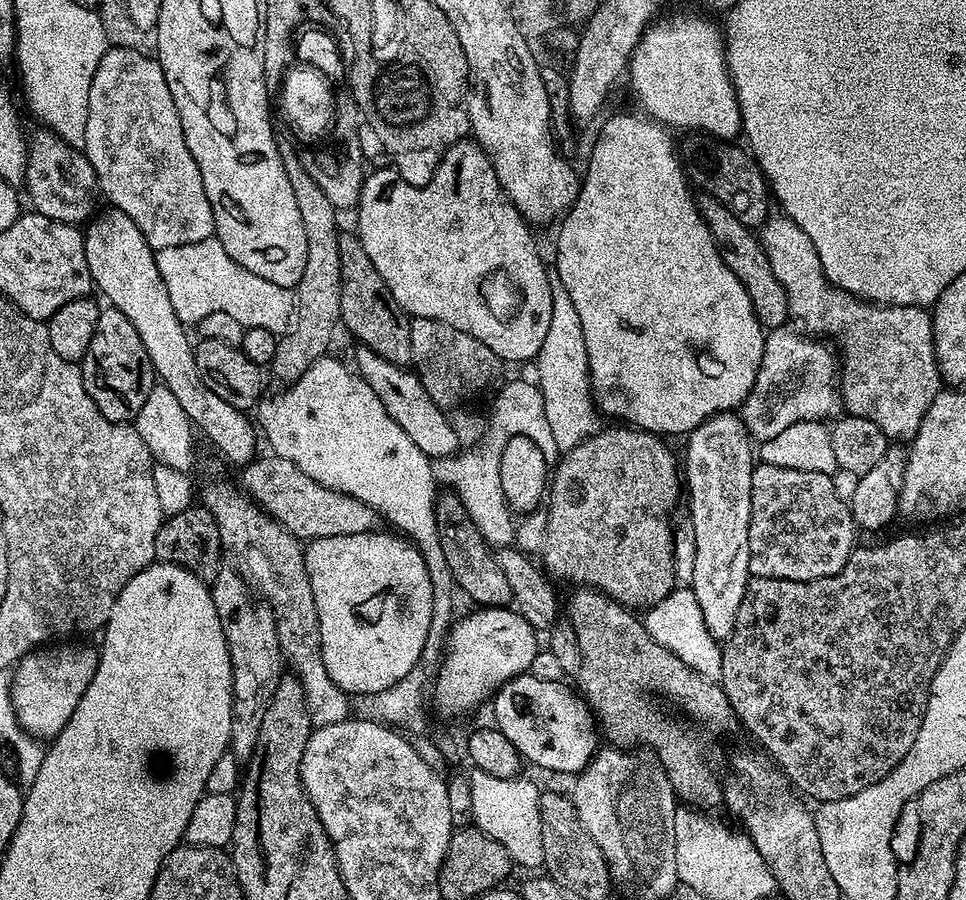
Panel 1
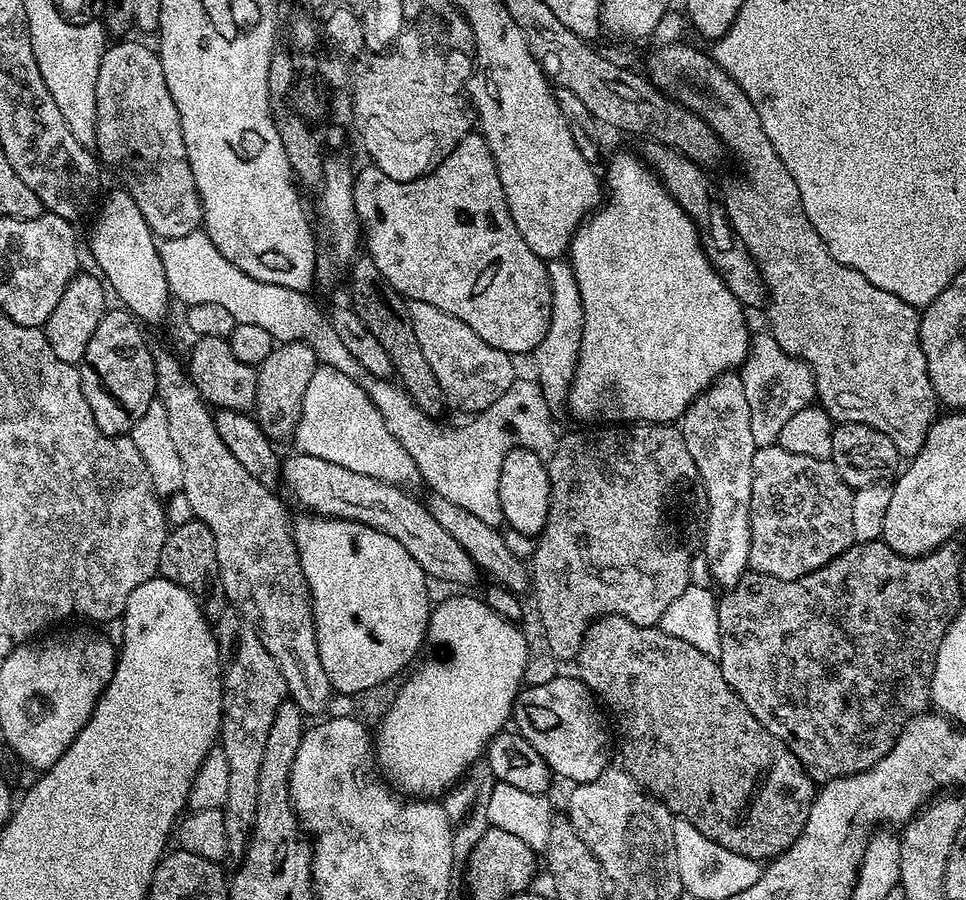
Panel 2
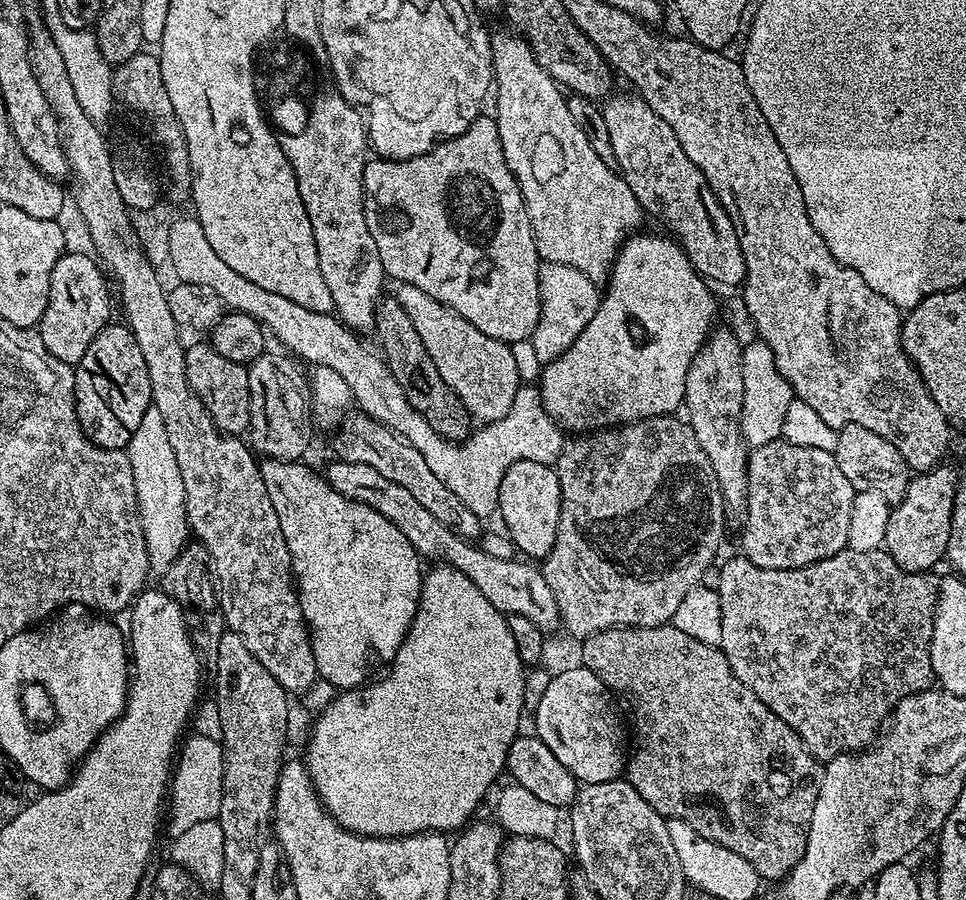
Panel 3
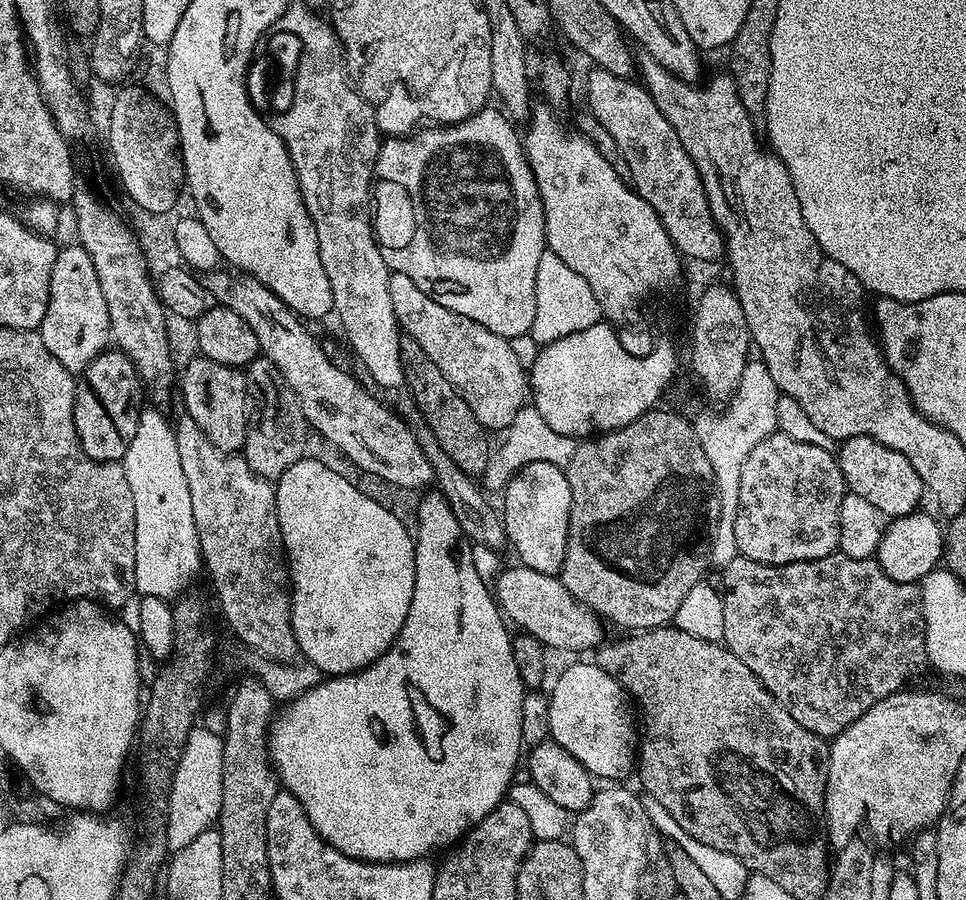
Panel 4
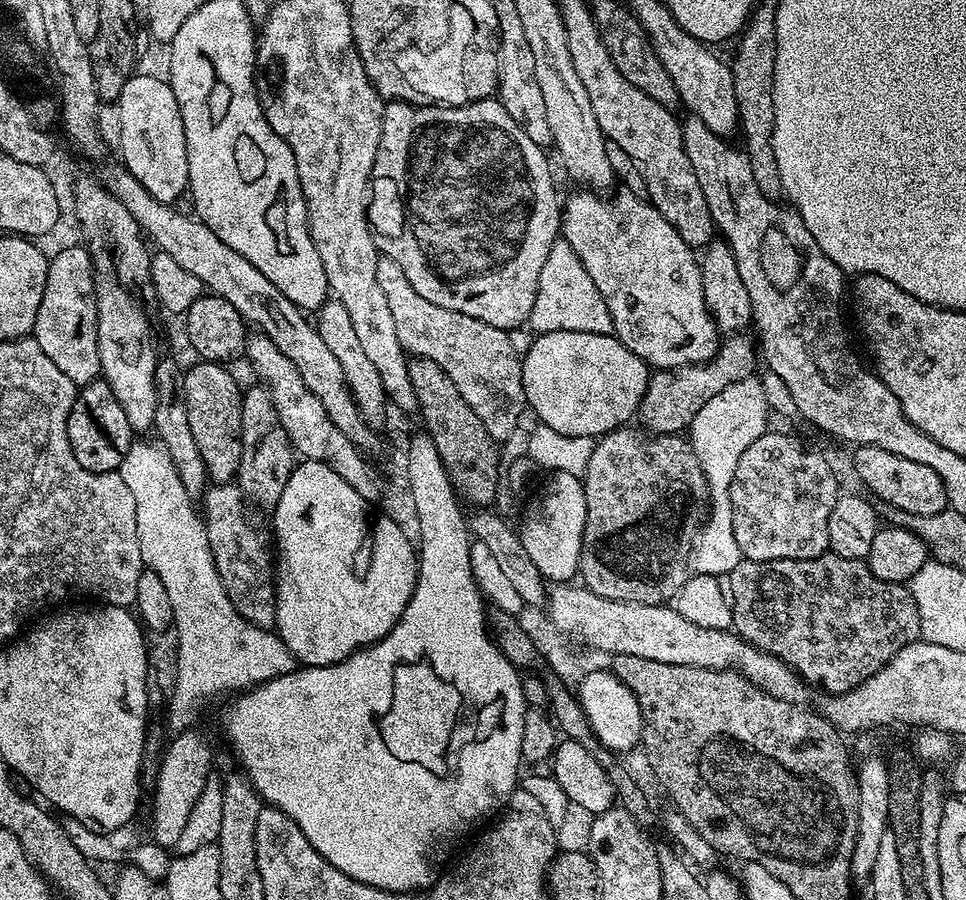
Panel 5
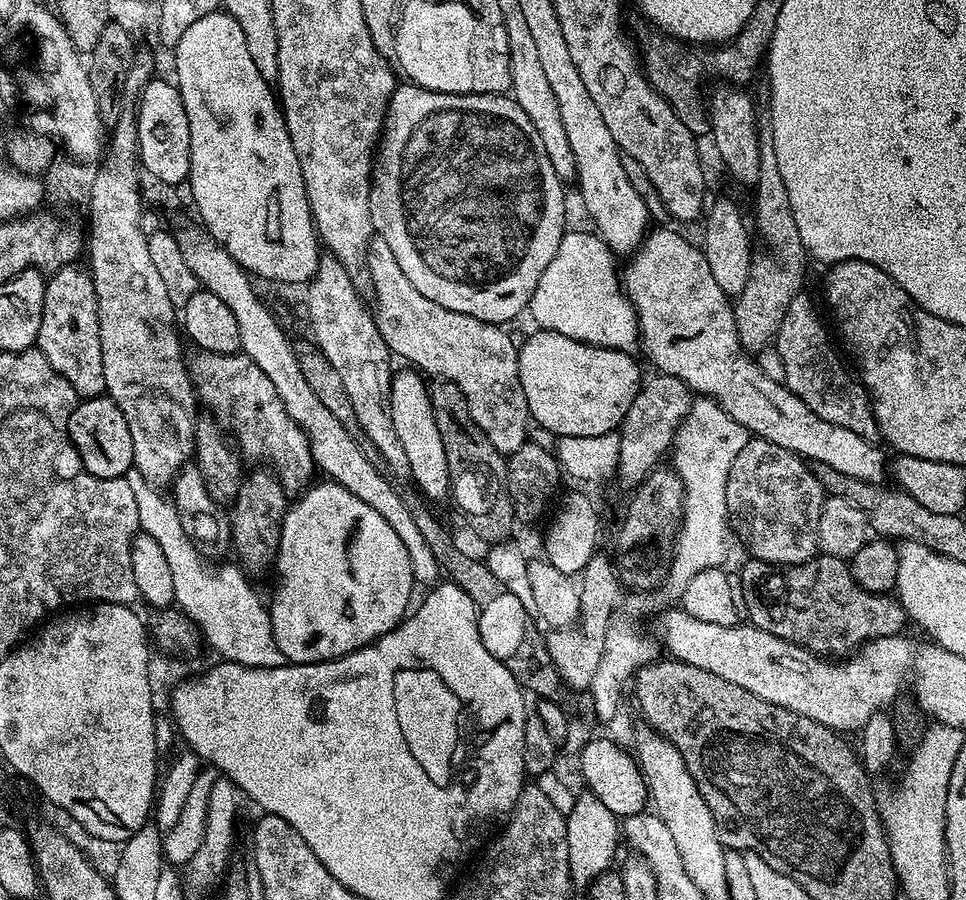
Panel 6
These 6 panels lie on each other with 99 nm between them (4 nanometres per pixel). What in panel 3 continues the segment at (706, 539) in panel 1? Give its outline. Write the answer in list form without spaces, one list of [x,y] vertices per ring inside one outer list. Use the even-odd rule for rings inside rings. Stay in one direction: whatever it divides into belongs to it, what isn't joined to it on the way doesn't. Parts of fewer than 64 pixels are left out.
[[[717,327],[708,333],[708,341],[700,347],[686,374],[683,411],[688,425],[698,438],[698,446],[710,458],[718,478],[725,509],[729,513],[743,513],[748,506],[748,453],[750,451],[740,432],[742,418],[742,340],[728,328]]]

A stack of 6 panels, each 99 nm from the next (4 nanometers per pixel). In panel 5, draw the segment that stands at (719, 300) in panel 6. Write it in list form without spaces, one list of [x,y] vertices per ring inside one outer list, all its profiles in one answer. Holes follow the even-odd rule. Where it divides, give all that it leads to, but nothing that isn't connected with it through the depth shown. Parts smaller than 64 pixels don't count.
[[[592,190],[576,191],[580,192],[574,193],[569,200],[565,199],[562,204],[562,238],[572,247],[574,254],[578,254],[582,266],[586,266],[586,274],[590,274],[590,282],[594,282],[594,286],[598,286],[598,294],[602,294],[602,298],[606,302],[606,310],[610,310],[612,332],[616,339],[623,342],[634,354],[638,354],[638,358],[642,358],[652,370],[677,368],[683,364],[704,364],[707,360],[711,360],[718,351],[722,336],[716,323],[712,321],[712,315],[706,306],[706,298],[702,294],[700,260],[694,249],[686,242],[682,242],[682,234],[678,234],[678,230],[674,230],[674,226],[670,226],[670,222],[666,222],[666,218],[662,218],[662,214],[647,199],[635,196],[627,190],[620,190],[613,200],[607,200],[604,197],[607,195],[597,194]]]

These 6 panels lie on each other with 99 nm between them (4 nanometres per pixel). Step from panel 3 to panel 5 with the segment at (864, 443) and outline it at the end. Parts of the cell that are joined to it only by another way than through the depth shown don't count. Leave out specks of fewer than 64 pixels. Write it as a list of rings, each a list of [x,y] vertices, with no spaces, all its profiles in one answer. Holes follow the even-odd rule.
[[[859,445],[853,452],[855,454],[852,464],[859,480],[872,493],[888,503],[889,507],[920,517],[938,514],[947,509],[945,484],[930,466],[868,445]]]

